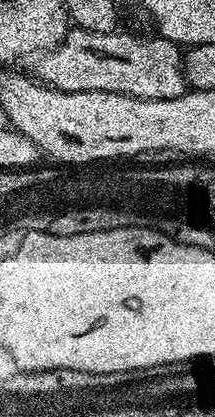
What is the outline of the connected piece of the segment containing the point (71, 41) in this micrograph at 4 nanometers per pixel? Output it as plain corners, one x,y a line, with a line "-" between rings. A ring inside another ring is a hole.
71,27
66,37
39,59
42,61
38,64
37,79
61,92
111,92
145,100
180,98
188,90
186,72
182,69
183,49
157,34
133,36
130,32
122,31
96,34
83,28

